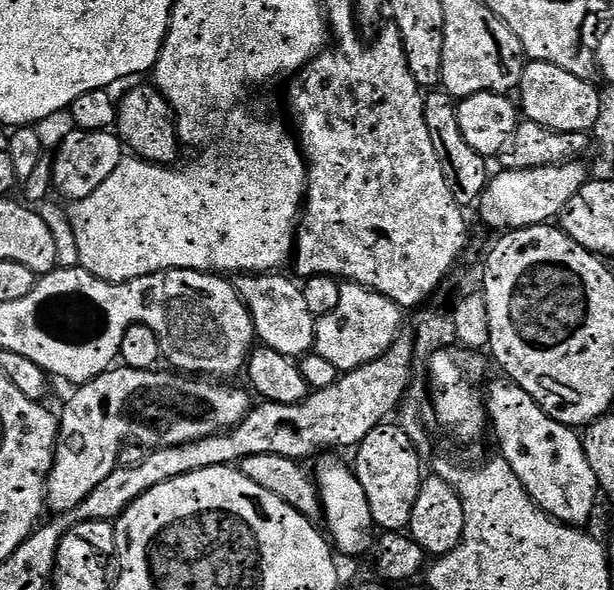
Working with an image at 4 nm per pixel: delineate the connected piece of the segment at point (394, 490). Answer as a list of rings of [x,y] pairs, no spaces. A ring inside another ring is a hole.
[[[389,421],[370,429],[355,448],[356,480],[366,493],[366,501],[370,501],[372,522],[381,532],[408,531],[420,485],[426,478],[425,472],[420,472],[420,455],[416,447],[417,440],[399,422]]]

